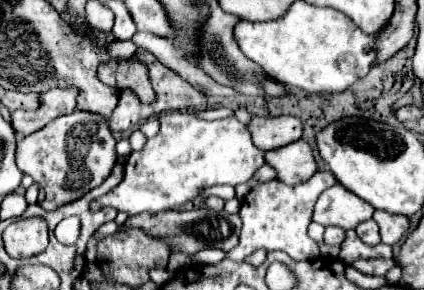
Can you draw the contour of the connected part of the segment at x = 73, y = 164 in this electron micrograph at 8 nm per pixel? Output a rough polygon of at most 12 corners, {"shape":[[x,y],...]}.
{"shape":[[77,108],[17,142],[49,212],[99,186],[107,120]]}

